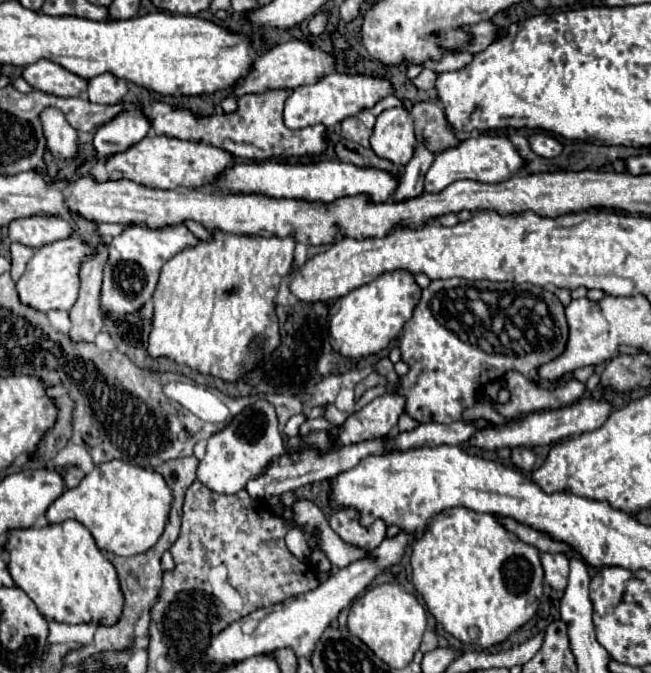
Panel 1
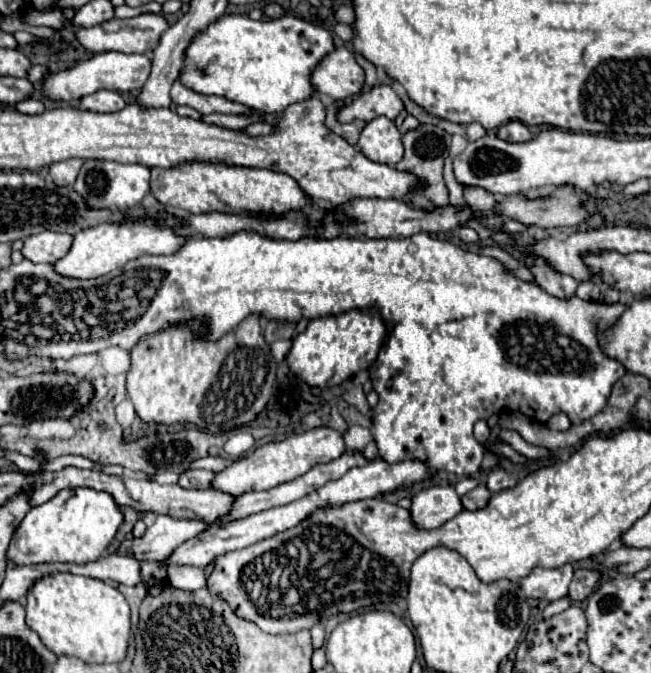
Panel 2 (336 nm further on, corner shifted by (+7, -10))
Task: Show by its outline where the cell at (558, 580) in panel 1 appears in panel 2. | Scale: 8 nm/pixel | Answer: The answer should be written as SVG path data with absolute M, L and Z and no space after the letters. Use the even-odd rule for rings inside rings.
M562 565L558 569L544 569L534 567L528 577L520 579L520 587L526 597L544 599L544 601L556 601L566 597L568 585L572 581L572 565Z

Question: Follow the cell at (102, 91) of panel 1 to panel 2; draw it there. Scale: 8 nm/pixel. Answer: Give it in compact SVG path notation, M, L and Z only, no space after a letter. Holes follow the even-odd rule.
M106 89L86 95L80 101L80 109L96 111L96 113L114 113L114 111L124 109L124 105L126 103L118 91L106 91Z

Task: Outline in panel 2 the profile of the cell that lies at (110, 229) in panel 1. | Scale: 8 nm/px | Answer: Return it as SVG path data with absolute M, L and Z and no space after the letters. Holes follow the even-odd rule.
M44 231L40 235L30 235L24 241L22 255L32 263L56 263L72 247L72 237L66 233Z

